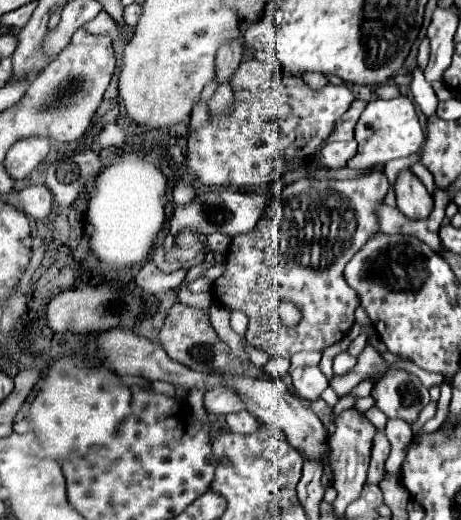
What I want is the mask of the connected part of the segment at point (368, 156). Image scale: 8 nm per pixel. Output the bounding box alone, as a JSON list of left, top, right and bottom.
[347,95,425,169]

